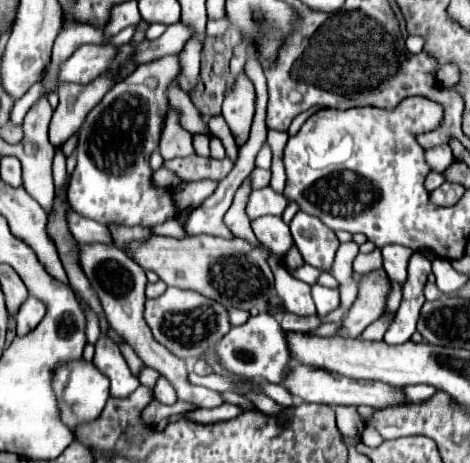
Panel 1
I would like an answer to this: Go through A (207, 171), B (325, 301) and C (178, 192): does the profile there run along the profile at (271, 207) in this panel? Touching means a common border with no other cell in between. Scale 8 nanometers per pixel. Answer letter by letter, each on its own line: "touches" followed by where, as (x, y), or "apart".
A: apart
B: apart
C: apart

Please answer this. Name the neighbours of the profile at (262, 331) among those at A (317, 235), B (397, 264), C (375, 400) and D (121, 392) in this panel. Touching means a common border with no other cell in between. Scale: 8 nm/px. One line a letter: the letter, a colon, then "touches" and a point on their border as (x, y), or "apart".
A: apart
B: apart
C: touches (288, 374)
D: apart

